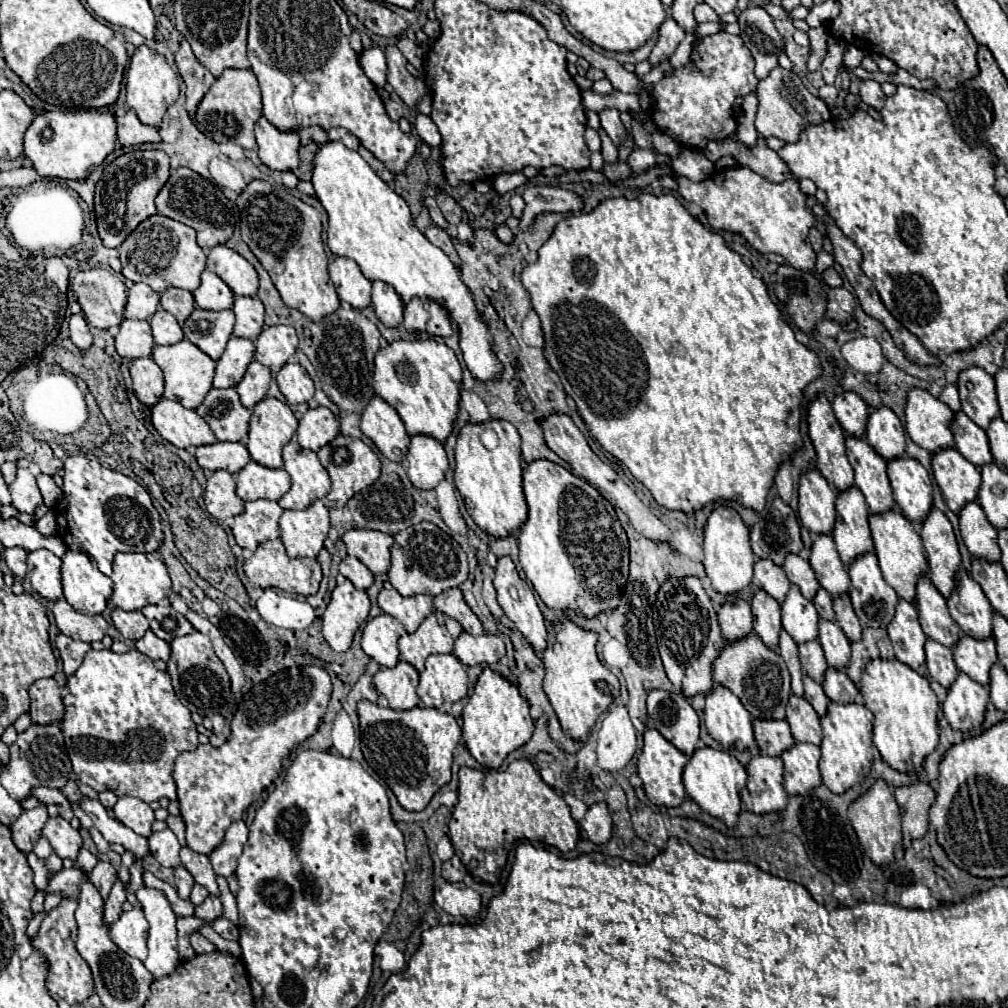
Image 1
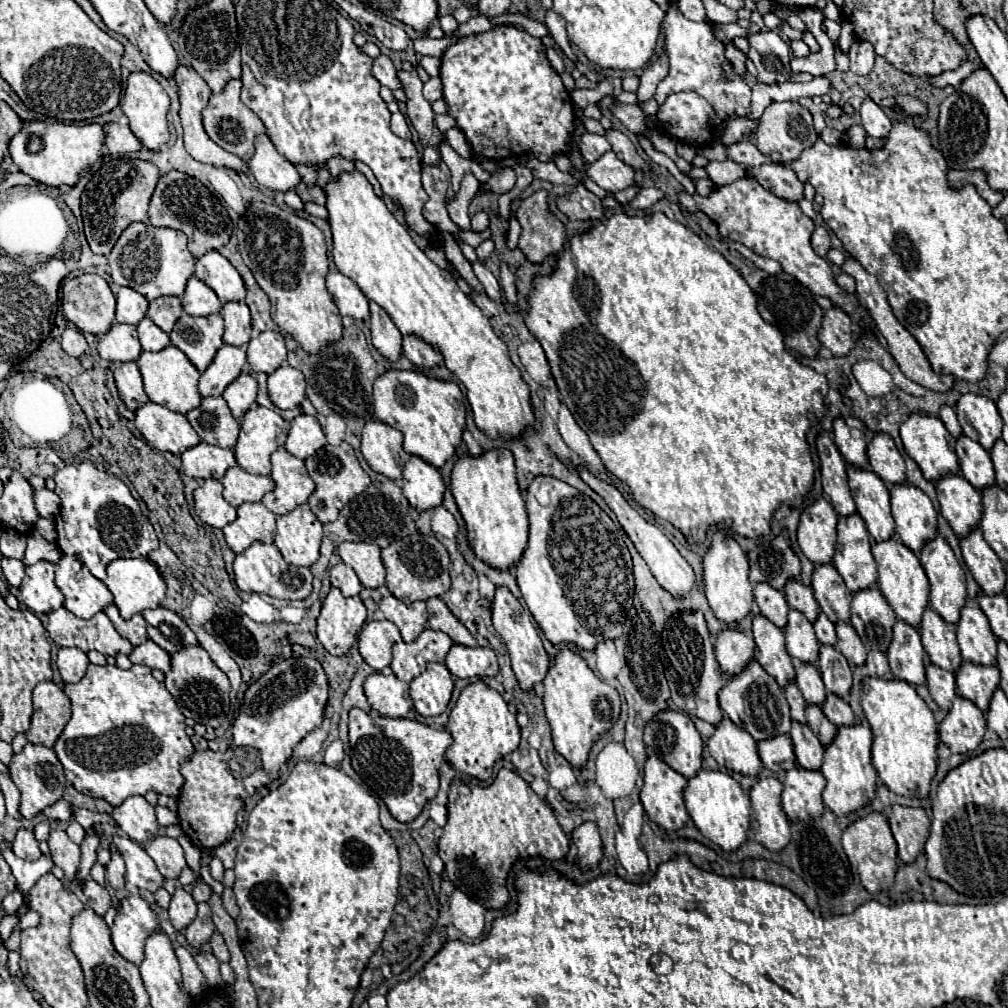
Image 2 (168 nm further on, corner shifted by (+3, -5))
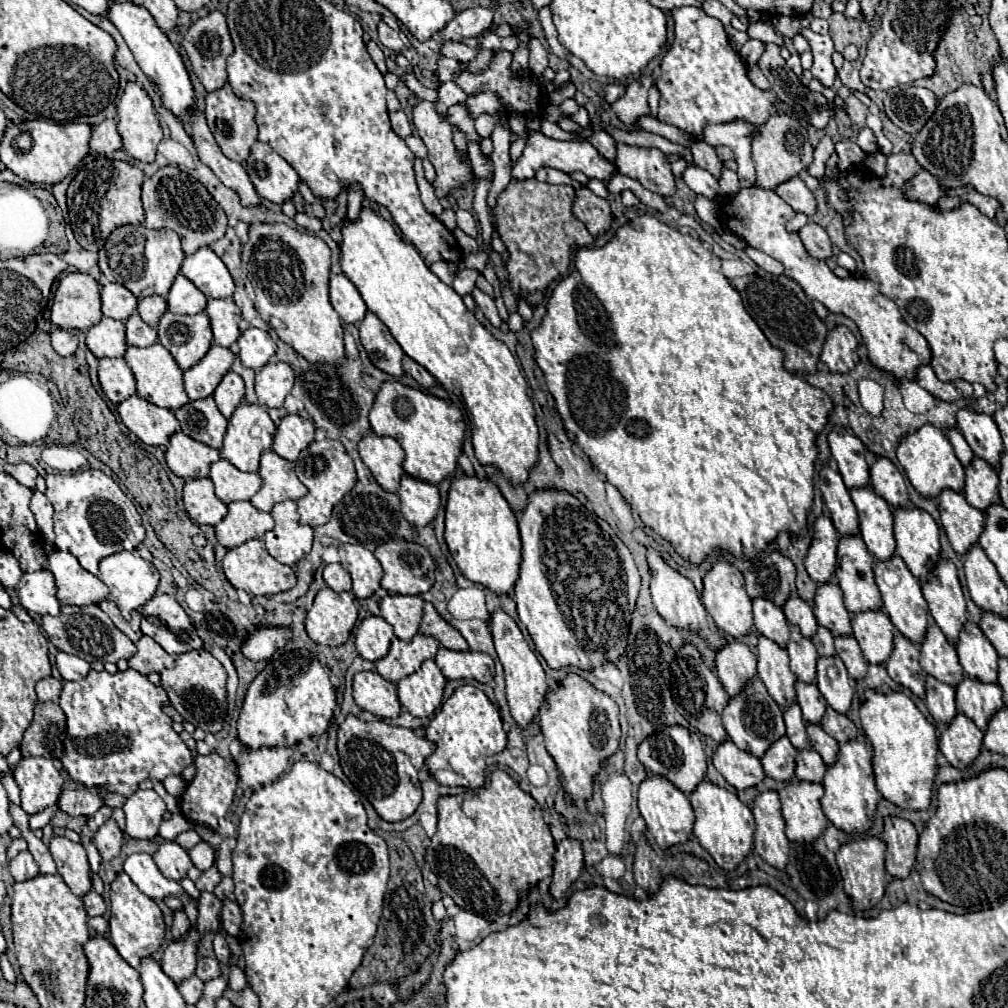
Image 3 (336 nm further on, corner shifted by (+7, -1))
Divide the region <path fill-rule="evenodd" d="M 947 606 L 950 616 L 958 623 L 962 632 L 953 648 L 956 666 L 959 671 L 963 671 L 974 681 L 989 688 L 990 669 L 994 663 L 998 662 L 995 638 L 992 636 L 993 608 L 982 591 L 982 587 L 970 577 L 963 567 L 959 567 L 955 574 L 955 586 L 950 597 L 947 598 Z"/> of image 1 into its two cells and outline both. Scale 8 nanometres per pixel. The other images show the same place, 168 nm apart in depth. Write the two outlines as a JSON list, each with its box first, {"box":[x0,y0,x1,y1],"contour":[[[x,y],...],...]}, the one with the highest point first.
[{"box":[947,567,993,639],"contour":[[[959,567],[955,574],[955,586],[947,598],[950,616],[965,635],[984,639],[993,633],[993,608],[982,587]]]},{"box":[953,633,998,688],"contour":[[[962,633],[953,655],[959,671],[989,688],[990,669],[998,662],[994,636],[978,639]]]}]

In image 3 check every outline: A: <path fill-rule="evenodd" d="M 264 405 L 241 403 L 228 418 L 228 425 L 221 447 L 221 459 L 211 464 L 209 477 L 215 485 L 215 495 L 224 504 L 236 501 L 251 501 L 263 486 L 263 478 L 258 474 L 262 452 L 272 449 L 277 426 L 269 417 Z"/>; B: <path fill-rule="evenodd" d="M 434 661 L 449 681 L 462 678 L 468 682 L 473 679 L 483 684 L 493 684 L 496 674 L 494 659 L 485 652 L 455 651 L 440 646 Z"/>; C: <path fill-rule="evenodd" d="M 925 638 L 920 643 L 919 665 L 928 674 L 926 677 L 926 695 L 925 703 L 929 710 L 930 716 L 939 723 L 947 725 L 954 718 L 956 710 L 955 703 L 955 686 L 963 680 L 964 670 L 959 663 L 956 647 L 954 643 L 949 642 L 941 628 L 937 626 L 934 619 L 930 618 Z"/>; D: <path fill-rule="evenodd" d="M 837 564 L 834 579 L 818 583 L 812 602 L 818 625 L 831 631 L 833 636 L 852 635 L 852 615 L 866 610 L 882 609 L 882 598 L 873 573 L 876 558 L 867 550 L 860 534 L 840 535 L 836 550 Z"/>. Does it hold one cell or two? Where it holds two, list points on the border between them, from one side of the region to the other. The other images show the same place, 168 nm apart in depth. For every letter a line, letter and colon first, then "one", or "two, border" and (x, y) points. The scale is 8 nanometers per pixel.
A: two, border (221, 458), (227, 459), (243, 471), (257, 472)
B: one
C: two, border (928, 675), (932, 675), (954, 686)
D: two, border (834, 578), (835, 583), (842, 592), (844, 605), (851, 615)

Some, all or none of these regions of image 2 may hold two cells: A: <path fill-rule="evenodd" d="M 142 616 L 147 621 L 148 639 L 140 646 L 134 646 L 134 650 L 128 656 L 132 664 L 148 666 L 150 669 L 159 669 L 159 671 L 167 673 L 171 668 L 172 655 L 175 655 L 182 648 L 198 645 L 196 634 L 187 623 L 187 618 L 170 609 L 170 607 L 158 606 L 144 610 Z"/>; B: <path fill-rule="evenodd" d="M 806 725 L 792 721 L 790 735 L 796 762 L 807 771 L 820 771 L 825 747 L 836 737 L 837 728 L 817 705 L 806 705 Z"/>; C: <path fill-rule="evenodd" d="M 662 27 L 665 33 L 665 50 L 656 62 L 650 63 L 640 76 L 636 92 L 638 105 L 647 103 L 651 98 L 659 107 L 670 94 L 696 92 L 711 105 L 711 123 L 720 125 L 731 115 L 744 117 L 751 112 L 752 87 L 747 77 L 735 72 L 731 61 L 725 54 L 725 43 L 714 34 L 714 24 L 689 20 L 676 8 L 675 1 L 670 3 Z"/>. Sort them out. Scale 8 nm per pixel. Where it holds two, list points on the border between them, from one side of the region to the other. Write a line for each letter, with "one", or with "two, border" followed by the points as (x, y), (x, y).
A: two, border (148, 639), (152, 639), (170, 656)
B: two, border (805, 725), (814, 733), (824, 747)
C: two, border (665, 52), (668, 60), (667, 72), (657, 84), (654, 97)

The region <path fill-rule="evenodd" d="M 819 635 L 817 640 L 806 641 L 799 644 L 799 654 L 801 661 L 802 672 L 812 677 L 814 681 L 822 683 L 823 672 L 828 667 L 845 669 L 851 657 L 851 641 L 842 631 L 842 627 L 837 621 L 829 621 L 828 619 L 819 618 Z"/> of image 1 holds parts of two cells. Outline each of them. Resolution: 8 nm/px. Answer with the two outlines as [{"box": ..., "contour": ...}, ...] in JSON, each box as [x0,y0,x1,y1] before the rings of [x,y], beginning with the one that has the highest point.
[{"box":[817,618,851,669],"contour":[[[819,618],[817,641],[822,645],[829,667],[845,669],[851,657],[851,641],[837,621]]]},{"box":[799,640,829,683],"contour":[[[817,640],[799,644],[799,654],[802,672],[812,677],[814,681],[822,683],[823,672],[829,667],[822,645]]]}]

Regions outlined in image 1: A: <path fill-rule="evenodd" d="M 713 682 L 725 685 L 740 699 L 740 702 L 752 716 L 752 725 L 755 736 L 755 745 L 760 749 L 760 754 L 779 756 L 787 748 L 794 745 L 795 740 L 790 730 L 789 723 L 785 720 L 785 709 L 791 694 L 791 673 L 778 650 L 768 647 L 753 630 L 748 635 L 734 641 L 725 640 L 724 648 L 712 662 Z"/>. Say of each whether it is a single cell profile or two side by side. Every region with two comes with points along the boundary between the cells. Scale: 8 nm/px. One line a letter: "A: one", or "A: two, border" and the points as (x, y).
A: two, border (753, 718), (769, 718), (784, 719)

